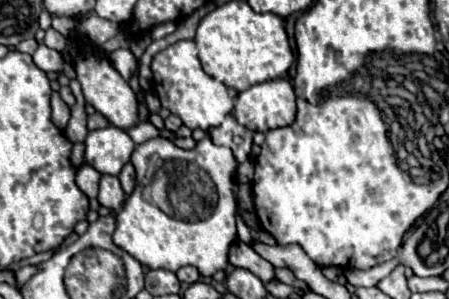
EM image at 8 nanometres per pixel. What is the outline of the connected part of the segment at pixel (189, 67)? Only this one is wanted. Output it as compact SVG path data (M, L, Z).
M180 40L168 46L166 50L158 52L152 60L152 72L154 92L158 94L160 104L172 114L176 114L190 130L200 128L206 132L208 128L218 126L224 120L224 116L228 116L234 108L234 98L230 96L228 86L214 80L202 70L192 40Z

